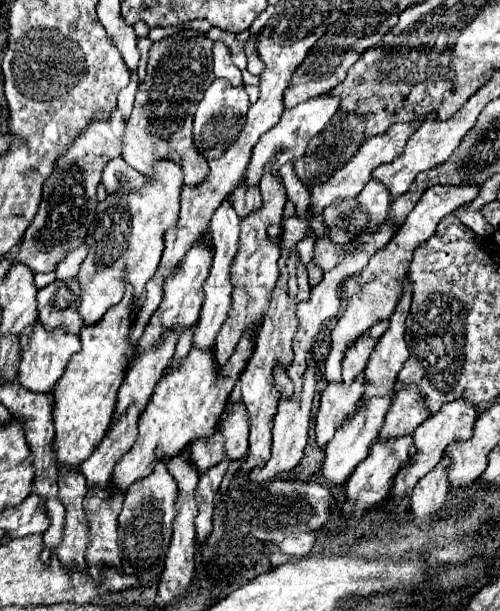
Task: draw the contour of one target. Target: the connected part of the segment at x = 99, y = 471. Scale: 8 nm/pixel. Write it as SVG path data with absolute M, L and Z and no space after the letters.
M128 408L124 416L106 432L94 454L80 464L80 474L86 478L88 488L104 488L112 472L112 464L132 446L136 440L136 424L140 410Z

